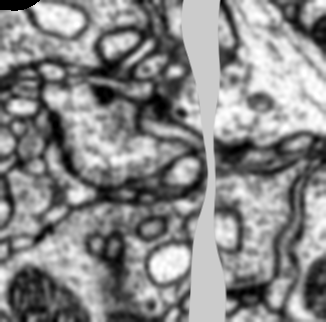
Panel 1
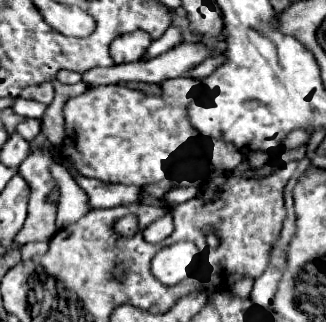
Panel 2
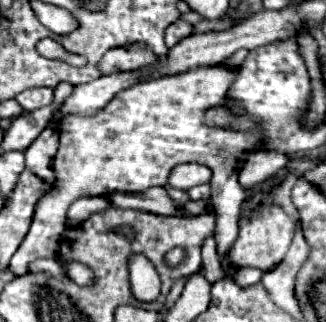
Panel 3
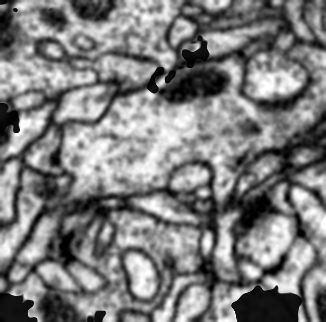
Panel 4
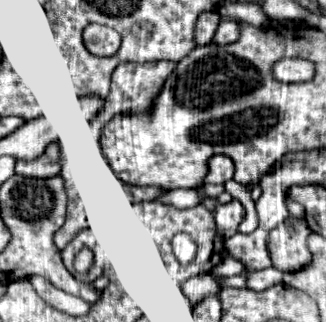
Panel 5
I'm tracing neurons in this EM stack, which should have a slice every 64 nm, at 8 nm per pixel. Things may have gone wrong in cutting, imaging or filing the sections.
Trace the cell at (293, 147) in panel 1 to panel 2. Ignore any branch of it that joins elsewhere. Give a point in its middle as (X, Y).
(299, 138)

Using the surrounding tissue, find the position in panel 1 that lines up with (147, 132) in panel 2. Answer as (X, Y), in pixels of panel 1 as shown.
(134, 132)

